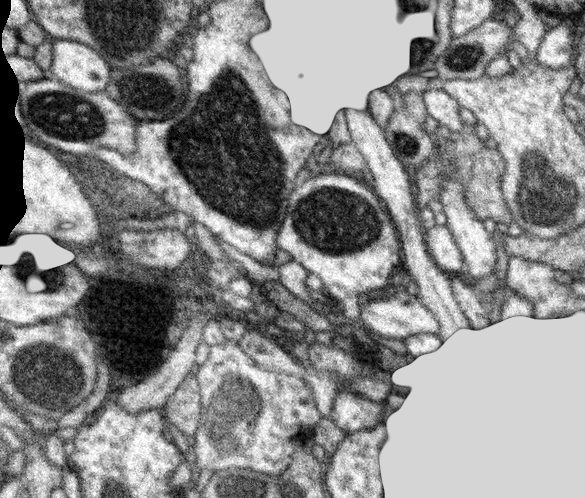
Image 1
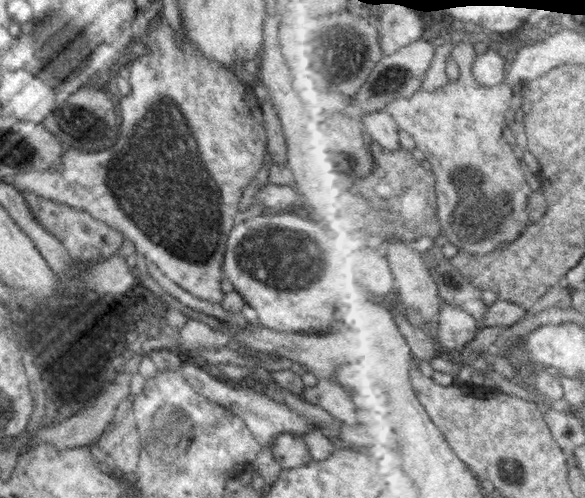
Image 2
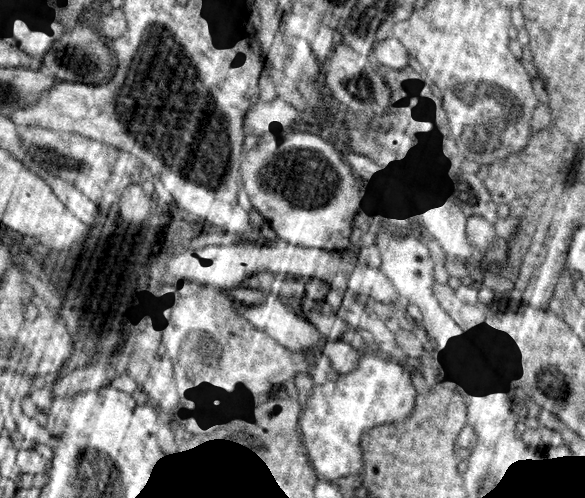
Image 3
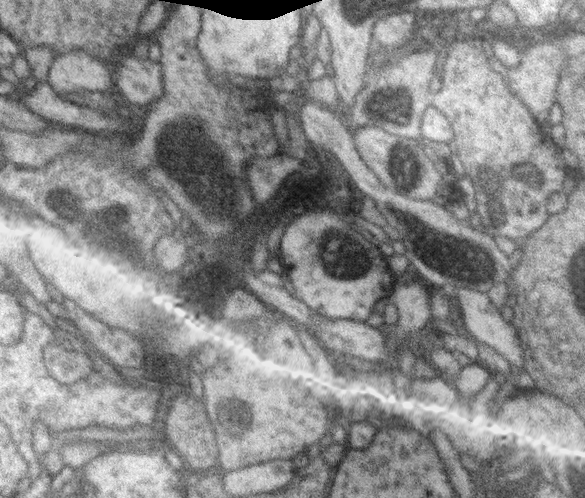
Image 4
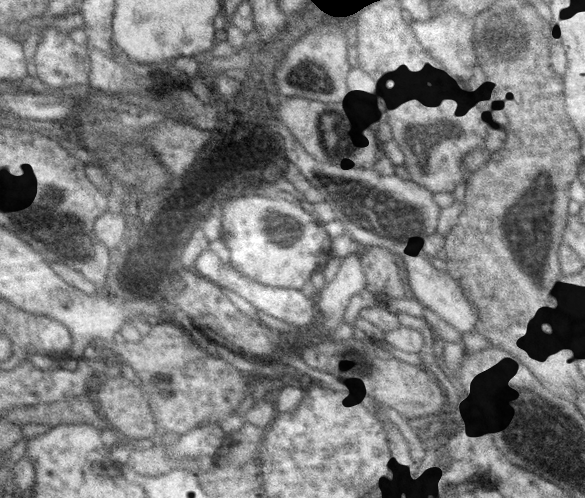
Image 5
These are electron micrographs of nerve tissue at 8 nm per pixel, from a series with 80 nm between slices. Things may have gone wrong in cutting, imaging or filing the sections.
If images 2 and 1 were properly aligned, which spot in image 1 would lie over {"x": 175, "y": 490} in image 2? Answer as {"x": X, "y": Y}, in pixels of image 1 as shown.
{"x": 238, "y": 457}

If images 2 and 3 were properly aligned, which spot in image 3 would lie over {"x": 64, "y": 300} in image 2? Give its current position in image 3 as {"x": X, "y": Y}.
{"x": 83, "y": 238}

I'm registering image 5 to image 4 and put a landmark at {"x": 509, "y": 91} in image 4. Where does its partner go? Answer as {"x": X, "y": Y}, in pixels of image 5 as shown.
{"x": 430, "y": 47}

